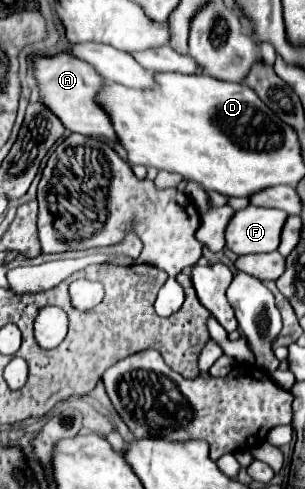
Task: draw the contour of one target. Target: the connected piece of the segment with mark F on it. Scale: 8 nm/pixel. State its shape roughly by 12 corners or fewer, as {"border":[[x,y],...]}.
{"border":[[254,205],[236,211],[226,247],[236,255],[276,251],[284,217]]}

